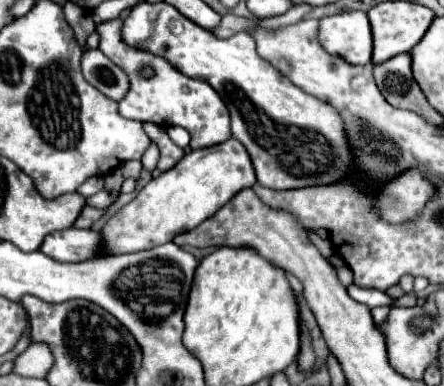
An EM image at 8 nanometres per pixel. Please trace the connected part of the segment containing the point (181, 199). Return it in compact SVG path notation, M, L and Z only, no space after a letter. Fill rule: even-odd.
M234 137L212 147L188 151L174 169L154 177L146 187L136 193L136 197L128 205L124 205L114 217L106 221L100 231L100 255L124 255L168 243L178 233L190 231L200 225L206 217L214 215L226 201L230 201L234 193L252 187L254 183L256 175L250 157L244 145Z

